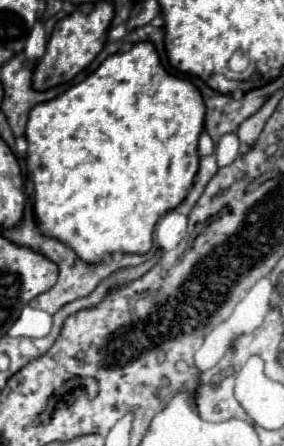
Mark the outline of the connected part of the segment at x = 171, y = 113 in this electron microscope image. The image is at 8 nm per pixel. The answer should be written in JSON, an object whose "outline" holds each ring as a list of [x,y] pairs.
{"outline":[[[141,41],[141,43],[135,43],[125,53],[109,55],[93,75],[89,75],[81,83],[69,87],[55,99],[35,105],[31,109],[31,115],[27,121],[27,131],[25,131],[25,137],[29,143],[29,149],[27,149],[27,193],[33,201],[35,219],[39,223],[39,229],[43,231],[43,235],[61,239],[87,263],[97,263],[99,259],[103,259],[105,253],[115,253],[115,251],[147,253],[153,245],[151,235],[153,235],[153,227],[155,227],[157,219],[161,215],[165,215],[167,211],[175,209],[185,199],[185,195],[189,193],[189,187],[193,185],[193,177],[199,167],[197,141],[203,131],[203,115],[205,115],[205,107],[203,107],[203,97],[199,95],[199,89],[189,79],[179,79],[177,75],[171,75],[161,65],[159,53],[151,41]]]}

